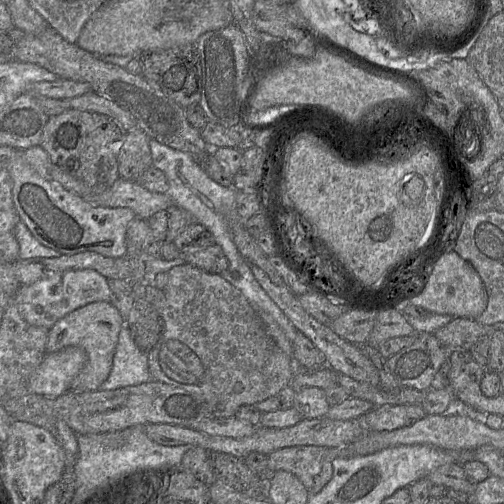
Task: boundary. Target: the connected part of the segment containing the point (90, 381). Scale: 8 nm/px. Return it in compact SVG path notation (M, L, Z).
M99 301L80 307L58 320L48 331L46 354L60 351L69 346L81 347L87 354L87 363L71 383L69 391L99 390L108 378L125 319L111 302Z

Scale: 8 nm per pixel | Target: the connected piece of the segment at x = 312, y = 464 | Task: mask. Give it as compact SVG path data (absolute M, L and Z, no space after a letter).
M301 445L278 449L268 455L273 472L284 470L295 475L309 491L322 469L328 448Z

